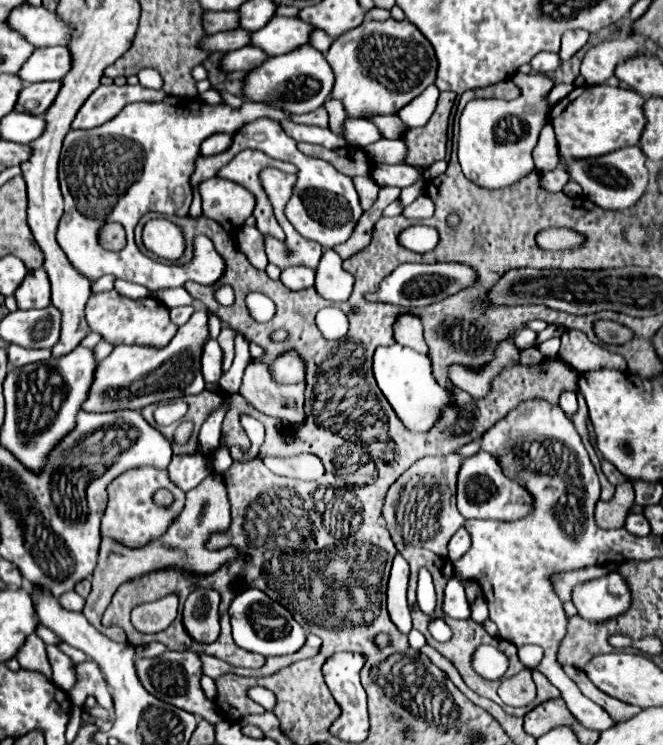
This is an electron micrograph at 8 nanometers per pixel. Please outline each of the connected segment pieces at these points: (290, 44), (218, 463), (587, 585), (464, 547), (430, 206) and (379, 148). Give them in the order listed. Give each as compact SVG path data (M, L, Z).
M272 17L262 29L250 33L250 45L262 49L268 57L282 55L308 43L314 27L296 17Z
M220 445L212 458L214 472L222 475L224 471L230 468L232 463L233 459L230 455L230 449L227 446Z
M618 573L578 583L572 589L572 603L588 621L606 621L624 613L630 605L628 585Z
M464 527L456 531L456 535L448 543L448 557L450 561L456 561L456 557L462 557L470 549L470 535Z
M420 195L412 205L404 209L402 215L406 219L428 219L434 215L434 203L426 195Z
M382 139L382 141L368 145L366 153L374 163L404 163L404 143L402 141Z

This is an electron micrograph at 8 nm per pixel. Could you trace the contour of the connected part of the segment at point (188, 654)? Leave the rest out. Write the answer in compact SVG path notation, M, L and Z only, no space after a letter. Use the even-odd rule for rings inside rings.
M166 651L160 657L136 657L134 659L134 667L136 667L136 675L142 683L142 687L154 695L156 699L170 703L174 707L180 707L188 713L200 715L202 719L210 721L210 723L218 723L222 721L216 703L208 701L202 687L200 687L200 677L202 677L202 669L200 669L200 659L194 651Z

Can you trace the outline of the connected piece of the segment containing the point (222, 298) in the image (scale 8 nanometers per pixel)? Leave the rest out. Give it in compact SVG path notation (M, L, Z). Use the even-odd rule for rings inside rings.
M224 285L215 292L216 300L223 306L231 306L234 303L235 296L233 289Z

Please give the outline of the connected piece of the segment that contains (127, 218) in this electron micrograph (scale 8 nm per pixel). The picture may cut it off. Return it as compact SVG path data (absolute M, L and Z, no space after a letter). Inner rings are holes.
M168 95L162 103L130 103L114 119L110 119L108 123L104 123L100 127L94 127L88 131L72 129L64 139L60 165L58 165L60 189L64 195L64 215L60 219L58 233L56 233L58 245L64 247L66 255L70 255L70 263L88 279L96 279L96 277L110 273L118 279L144 285L148 289L148 297L158 299L158 301L160 301L160 297L156 295L156 291L182 287L186 281L196 281L202 285L212 285L214 281L218 281L220 273L224 273L224 259L216 253L212 241L206 241L206 237L200 237L200 243L194 245L194 259L190 263L168 265L168 263L152 261L144 253L138 251L138 247L134 243L134 227L138 225L140 217L144 217L146 213L156 213L158 209L162 209L162 215L184 217L192 203L192 187L188 183L188 177L192 173L194 159L200 153L200 143L214 133L230 133L232 135L246 123L252 123L262 117L278 121L282 125L282 129L296 141L322 145L326 149L338 149L338 147L346 145L346 141L342 137L338 137L336 133L332 133L330 129L316 127L316 125L298 125L292 119L288 119L288 115L282 109L272 107L272 105L244 101L242 107L234 109L226 103L208 105L198 99L172 97L172 95ZM106 223L120 223L124 227L128 243L122 251L108 251L100 245L100 229Z

